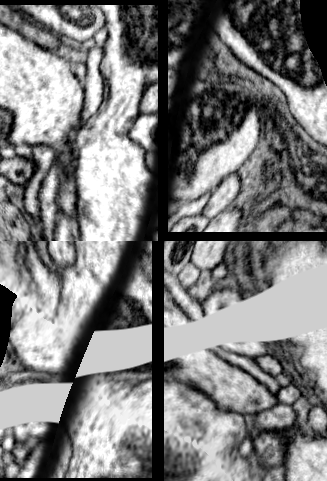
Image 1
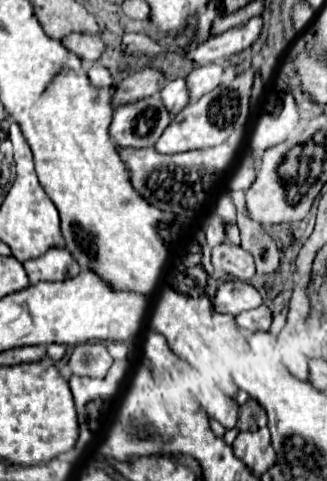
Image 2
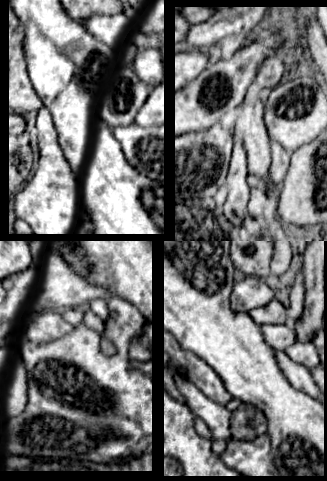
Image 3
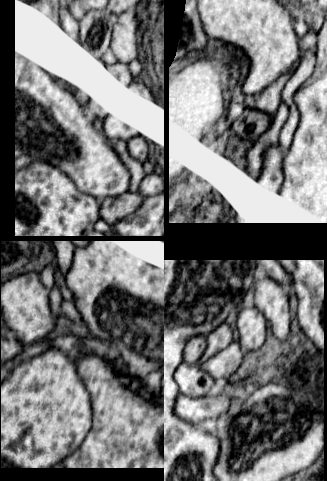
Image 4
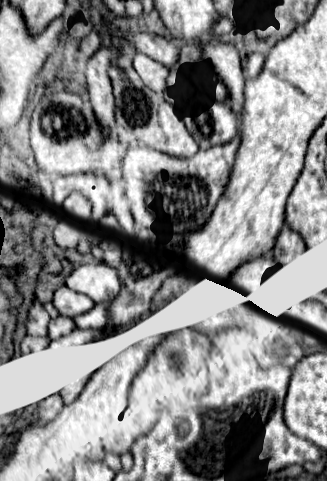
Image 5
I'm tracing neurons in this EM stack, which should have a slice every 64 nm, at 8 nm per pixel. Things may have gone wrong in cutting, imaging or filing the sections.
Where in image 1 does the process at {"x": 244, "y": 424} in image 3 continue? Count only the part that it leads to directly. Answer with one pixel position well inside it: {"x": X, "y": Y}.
{"x": 271, "y": 447}

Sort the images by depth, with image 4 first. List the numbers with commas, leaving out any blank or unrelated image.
4, 1, 5, 2, 3

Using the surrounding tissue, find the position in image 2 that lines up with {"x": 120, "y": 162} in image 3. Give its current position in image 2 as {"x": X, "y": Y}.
{"x": 134, "y": 187}

